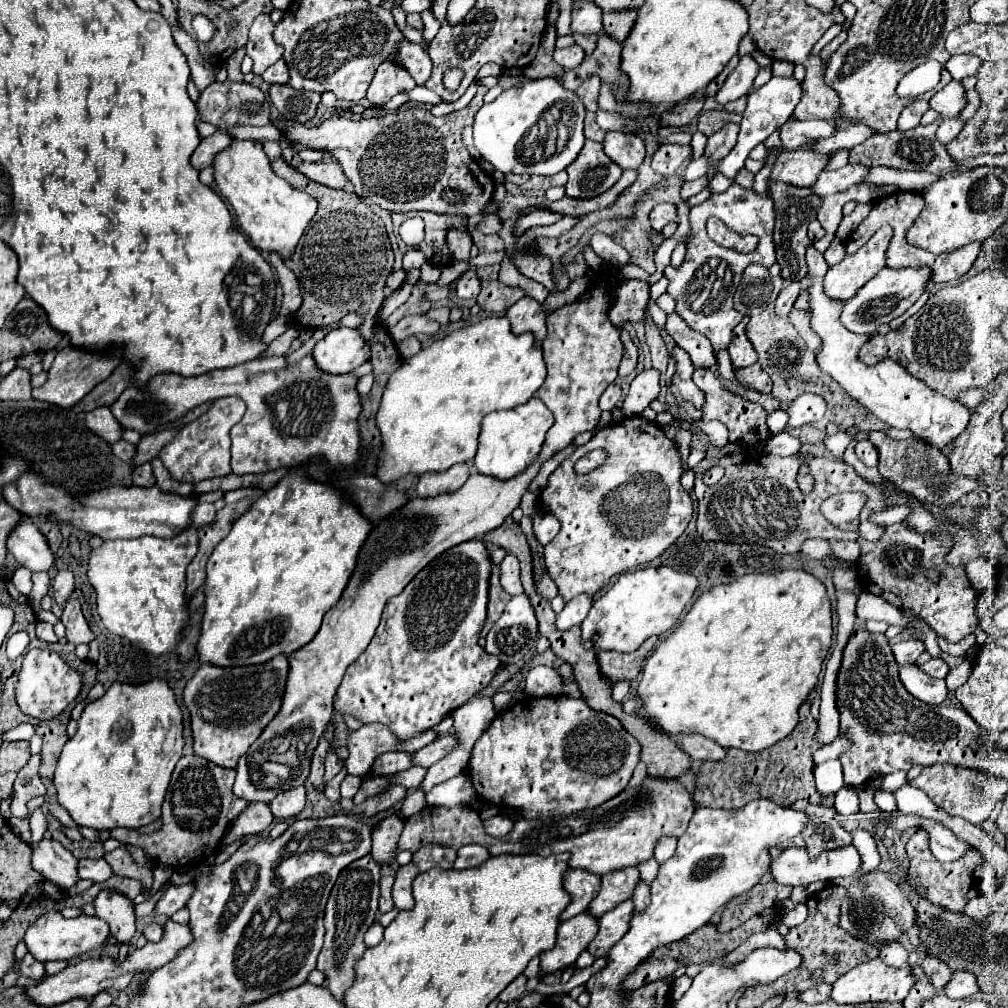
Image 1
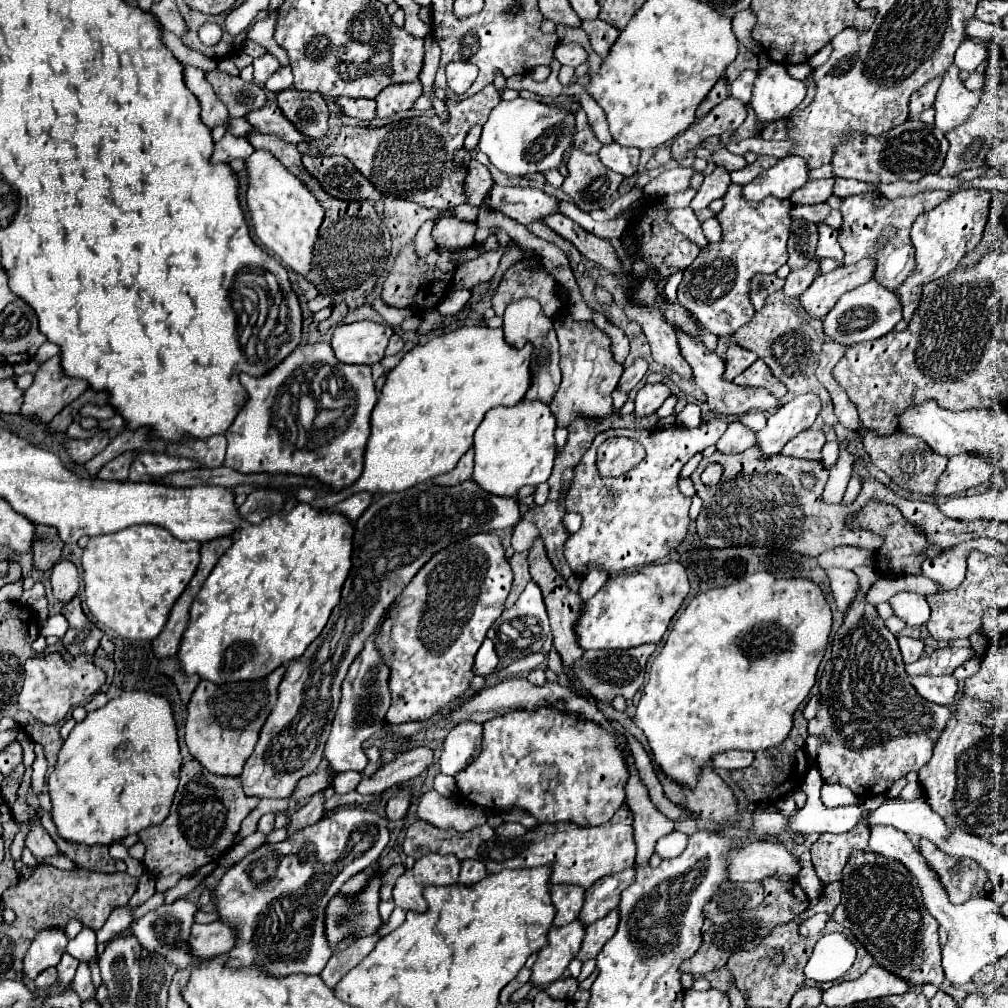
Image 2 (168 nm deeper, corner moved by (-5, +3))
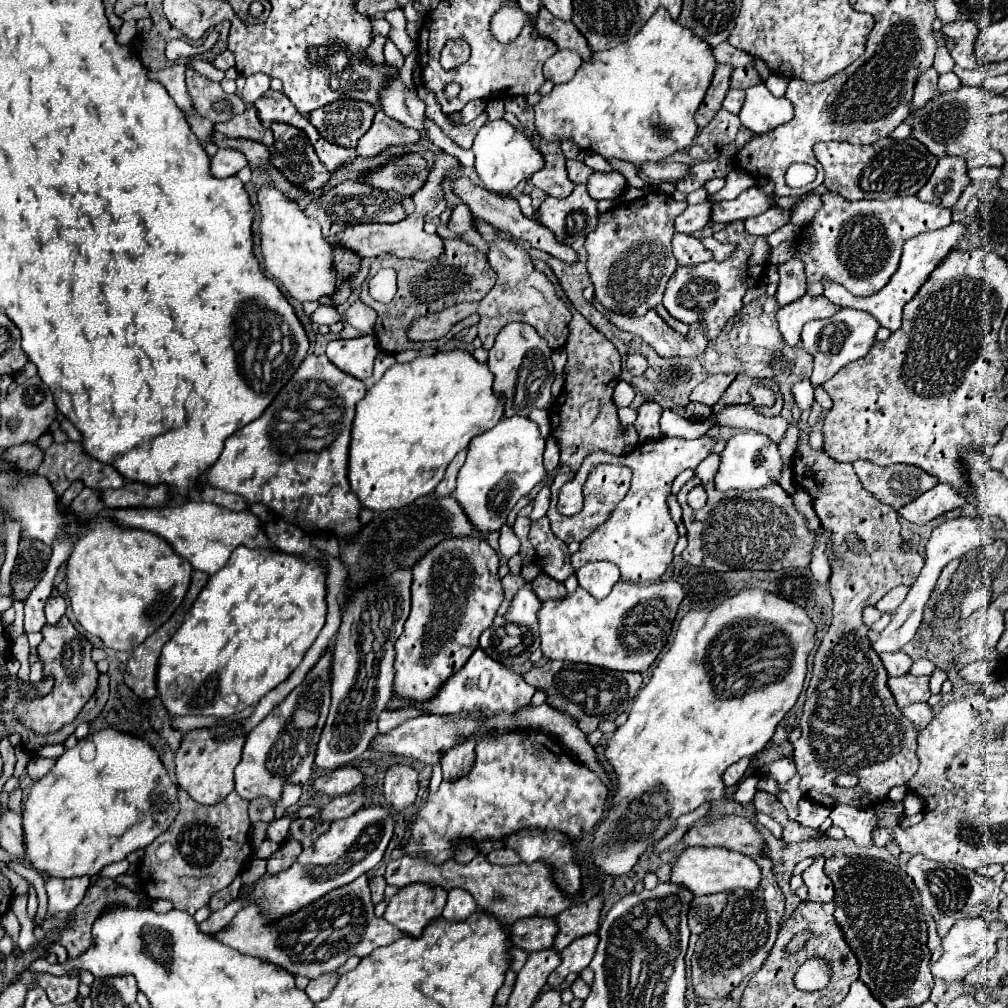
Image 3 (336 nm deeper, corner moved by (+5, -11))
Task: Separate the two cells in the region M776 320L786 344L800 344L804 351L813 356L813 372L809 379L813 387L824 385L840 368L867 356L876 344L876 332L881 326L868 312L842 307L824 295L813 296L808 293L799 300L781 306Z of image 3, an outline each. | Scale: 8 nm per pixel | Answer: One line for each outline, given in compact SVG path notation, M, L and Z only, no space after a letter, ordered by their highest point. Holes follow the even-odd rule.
M807 293L799 300L781 306L776 314L776 320L786 344L794 346L801 343L803 326L809 321L833 316L842 308L824 295L813 296Z
M847 307L835 312L833 316L811 320L803 326L800 345L813 356L813 372L809 379L811 385L824 385L840 368L867 356L868 351L876 344L876 332L880 326L872 314Z

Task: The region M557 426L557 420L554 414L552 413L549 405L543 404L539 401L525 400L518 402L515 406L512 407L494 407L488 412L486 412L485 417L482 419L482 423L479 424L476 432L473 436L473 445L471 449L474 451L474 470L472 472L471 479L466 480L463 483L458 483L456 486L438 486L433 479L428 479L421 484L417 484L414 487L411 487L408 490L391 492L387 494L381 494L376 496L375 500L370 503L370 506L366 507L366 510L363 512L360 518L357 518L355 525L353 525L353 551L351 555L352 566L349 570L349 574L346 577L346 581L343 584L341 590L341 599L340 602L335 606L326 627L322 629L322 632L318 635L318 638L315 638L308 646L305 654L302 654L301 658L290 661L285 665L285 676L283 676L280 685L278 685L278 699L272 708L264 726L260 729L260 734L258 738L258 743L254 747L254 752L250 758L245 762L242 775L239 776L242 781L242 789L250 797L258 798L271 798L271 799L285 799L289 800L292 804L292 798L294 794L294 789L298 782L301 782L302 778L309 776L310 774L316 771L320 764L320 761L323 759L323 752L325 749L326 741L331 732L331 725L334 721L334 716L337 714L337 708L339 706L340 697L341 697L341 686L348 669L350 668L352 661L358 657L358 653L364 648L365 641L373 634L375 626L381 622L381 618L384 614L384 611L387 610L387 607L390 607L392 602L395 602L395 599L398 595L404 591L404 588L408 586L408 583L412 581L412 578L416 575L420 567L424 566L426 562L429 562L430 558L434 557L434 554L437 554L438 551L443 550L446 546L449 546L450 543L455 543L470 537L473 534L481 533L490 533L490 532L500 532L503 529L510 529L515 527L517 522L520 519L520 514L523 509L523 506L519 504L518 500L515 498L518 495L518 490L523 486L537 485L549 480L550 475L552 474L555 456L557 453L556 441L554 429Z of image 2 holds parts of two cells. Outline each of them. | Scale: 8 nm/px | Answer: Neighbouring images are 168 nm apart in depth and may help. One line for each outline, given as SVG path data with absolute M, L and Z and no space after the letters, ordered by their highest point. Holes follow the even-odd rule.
M522 399L512 407L488 410L473 436L472 481L482 490L500 497L516 497L523 486L546 482L557 453L556 426L557 420L549 405L539 401Z
M428 479L408 490L376 496L353 525L352 566L343 584L340 602L305 654L285 665L278 699L239 776L248 796L285 799L292 804L298 782L314 773L323 759L340 702L342 682L387 607L438 551L473 534L515 527L522 509L515 497L490 494L472 479L456 486L438 486L433 479Z

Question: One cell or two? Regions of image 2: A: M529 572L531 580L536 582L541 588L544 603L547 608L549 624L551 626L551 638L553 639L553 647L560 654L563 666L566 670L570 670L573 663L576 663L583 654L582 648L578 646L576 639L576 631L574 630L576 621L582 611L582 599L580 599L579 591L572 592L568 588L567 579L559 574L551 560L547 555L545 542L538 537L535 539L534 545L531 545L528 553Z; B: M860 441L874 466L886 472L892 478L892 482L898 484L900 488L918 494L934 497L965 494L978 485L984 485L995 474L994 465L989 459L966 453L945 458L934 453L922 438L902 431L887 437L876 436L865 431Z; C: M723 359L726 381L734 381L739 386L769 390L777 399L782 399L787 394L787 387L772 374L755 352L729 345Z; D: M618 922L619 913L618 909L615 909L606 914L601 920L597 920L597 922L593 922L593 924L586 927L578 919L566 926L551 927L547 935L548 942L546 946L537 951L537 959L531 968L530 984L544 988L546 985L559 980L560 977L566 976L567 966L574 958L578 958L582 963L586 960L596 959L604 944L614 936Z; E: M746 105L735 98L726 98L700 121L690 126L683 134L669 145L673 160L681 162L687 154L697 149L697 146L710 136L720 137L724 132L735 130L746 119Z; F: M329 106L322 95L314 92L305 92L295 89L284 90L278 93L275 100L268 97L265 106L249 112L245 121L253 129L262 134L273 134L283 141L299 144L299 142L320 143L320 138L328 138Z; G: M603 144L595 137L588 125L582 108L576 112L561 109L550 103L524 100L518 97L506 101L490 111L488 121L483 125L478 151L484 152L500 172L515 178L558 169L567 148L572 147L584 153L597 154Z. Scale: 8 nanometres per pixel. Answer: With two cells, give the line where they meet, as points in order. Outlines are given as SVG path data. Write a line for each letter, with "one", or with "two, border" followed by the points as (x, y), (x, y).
A: one
B: two, border (949, 458), (945, 470), (937, 478), (931, 494)
C: two, border (758, 359), (745, 369), (732, 380)
D: two, border (585, 927), (580, 947), (574, 955), (575, 957)
E: one
F: two, border (276, 100), (276, 105), (280, 112), (312, 141)
G: two, border (575, 113), (575, 133), (572, 146)

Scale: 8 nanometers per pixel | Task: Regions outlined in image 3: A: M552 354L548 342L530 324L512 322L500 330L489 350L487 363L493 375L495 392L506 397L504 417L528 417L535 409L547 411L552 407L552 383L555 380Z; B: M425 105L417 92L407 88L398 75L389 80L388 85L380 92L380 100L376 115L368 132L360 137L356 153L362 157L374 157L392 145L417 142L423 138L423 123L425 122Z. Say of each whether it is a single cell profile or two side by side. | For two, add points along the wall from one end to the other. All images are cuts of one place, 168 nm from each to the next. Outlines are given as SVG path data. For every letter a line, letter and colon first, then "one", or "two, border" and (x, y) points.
A: one
B: two, border (378, 108), (380, 107), (388, 115), (401, 123), (414, 127), (420, 133)

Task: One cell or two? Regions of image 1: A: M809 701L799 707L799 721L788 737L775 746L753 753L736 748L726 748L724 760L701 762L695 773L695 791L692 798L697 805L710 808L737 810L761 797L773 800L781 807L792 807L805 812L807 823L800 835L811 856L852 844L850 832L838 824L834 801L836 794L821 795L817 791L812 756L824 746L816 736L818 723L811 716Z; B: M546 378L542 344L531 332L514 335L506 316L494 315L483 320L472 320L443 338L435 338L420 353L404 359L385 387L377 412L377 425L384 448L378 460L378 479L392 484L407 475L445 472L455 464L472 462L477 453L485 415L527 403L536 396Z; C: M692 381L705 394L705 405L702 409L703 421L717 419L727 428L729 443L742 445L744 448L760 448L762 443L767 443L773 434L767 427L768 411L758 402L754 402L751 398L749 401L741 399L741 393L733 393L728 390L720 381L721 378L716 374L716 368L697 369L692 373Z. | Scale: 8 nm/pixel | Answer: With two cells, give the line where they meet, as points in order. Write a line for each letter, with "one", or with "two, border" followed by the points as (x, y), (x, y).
A: two, border (792, 806), (799, 799), (833, 806)
B: one
C: one

